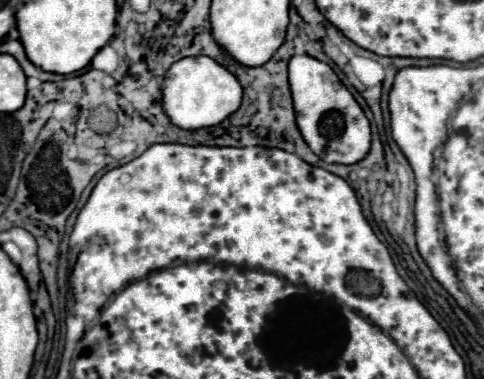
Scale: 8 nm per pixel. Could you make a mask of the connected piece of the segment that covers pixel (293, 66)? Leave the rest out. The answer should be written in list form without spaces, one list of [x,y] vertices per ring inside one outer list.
[[[308,54],[292,56],[288,64],[296,124],[310,150],[328,164],[356,164],[370,152],[370,122],[336,72]]]

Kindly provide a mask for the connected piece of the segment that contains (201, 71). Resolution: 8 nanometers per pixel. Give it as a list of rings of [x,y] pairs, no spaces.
[[[190,56],[174,62],[166,72],[162,92],[168,118],[184,130],[216,126],[234,114],[242,102],[242,86],[238,84],[238,78],[216,60],[210,60],[210,56]]]

